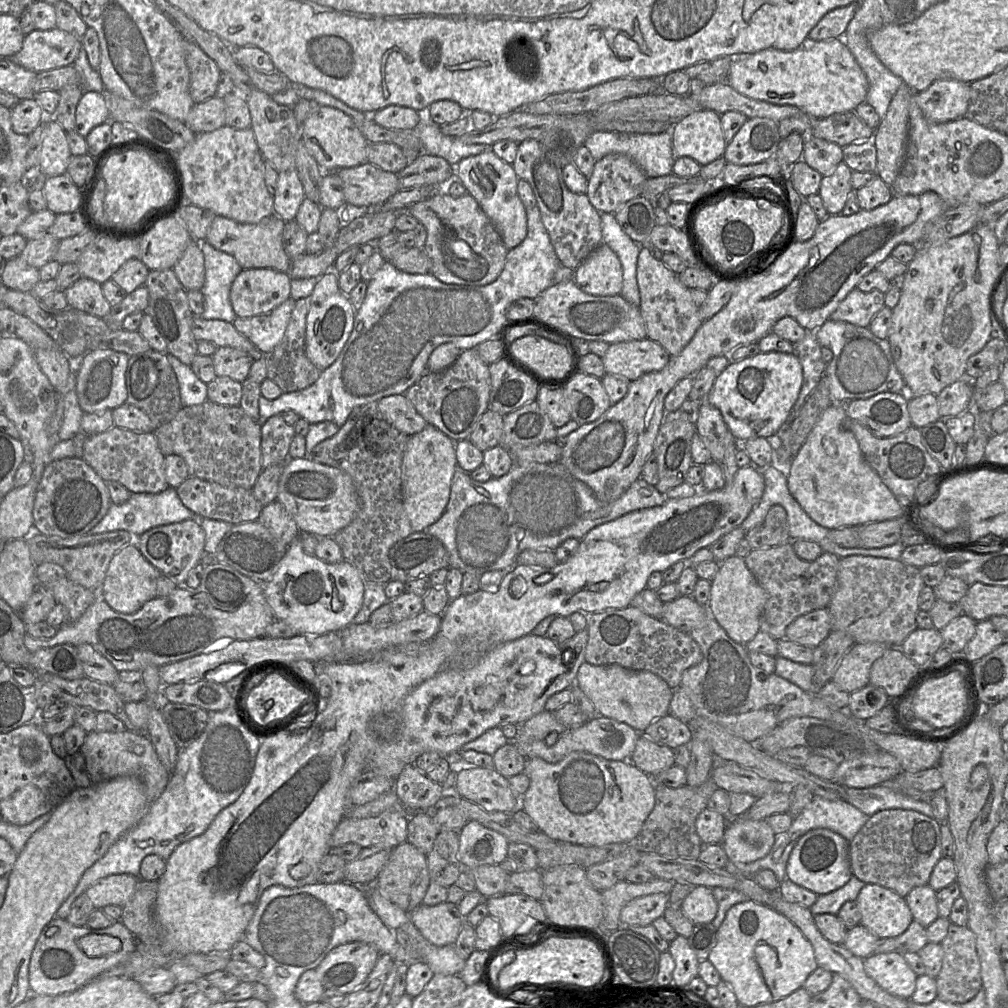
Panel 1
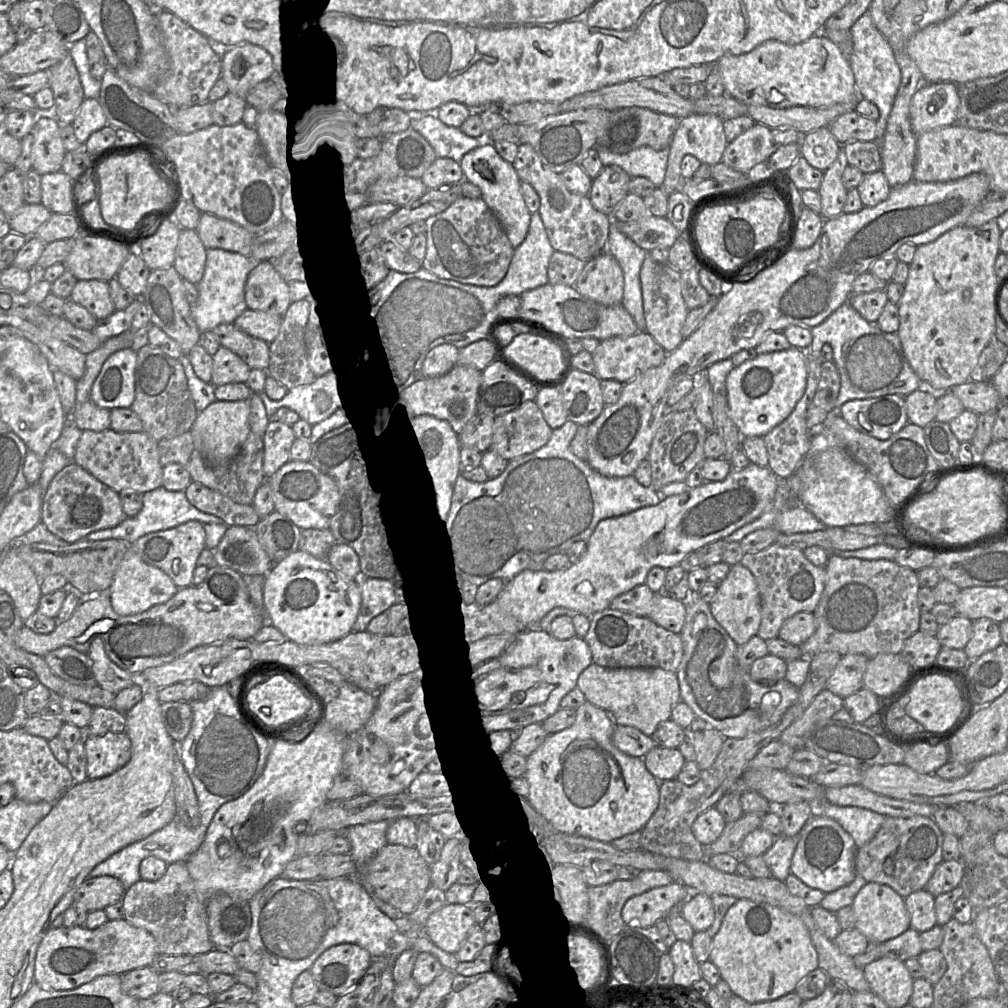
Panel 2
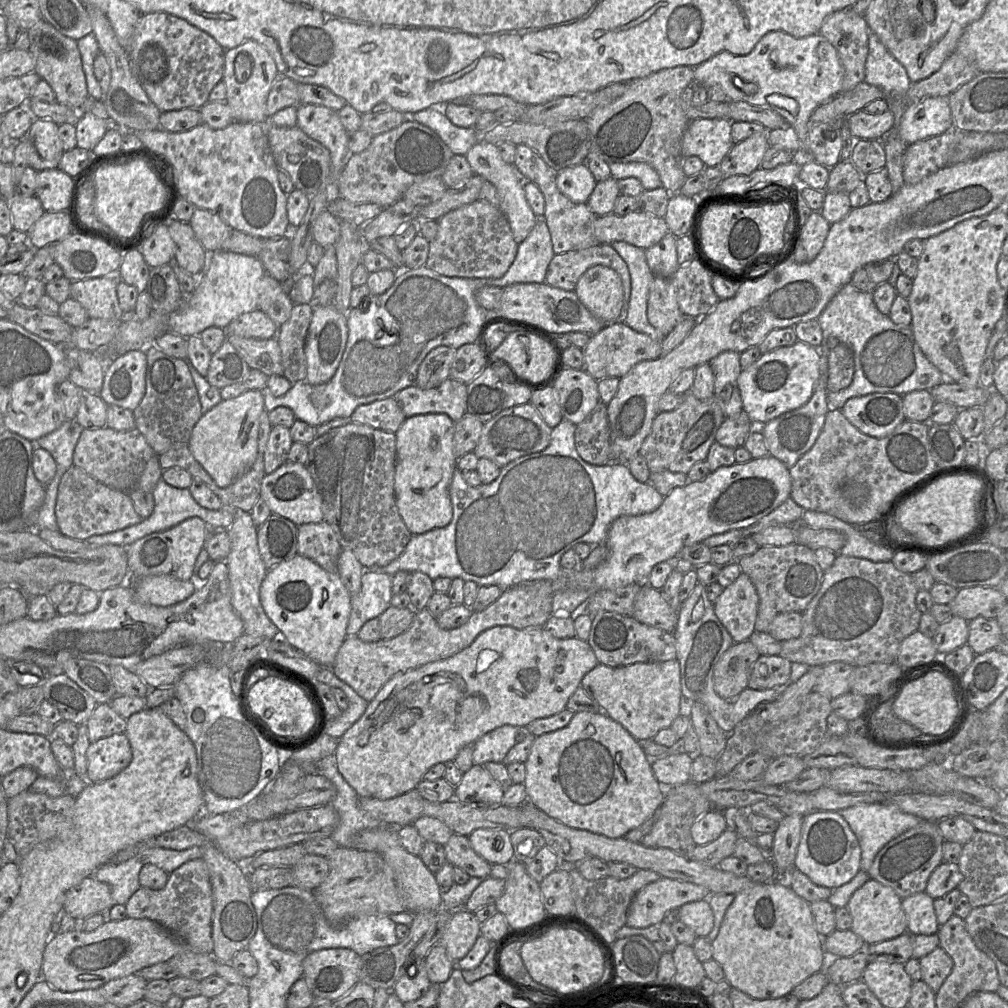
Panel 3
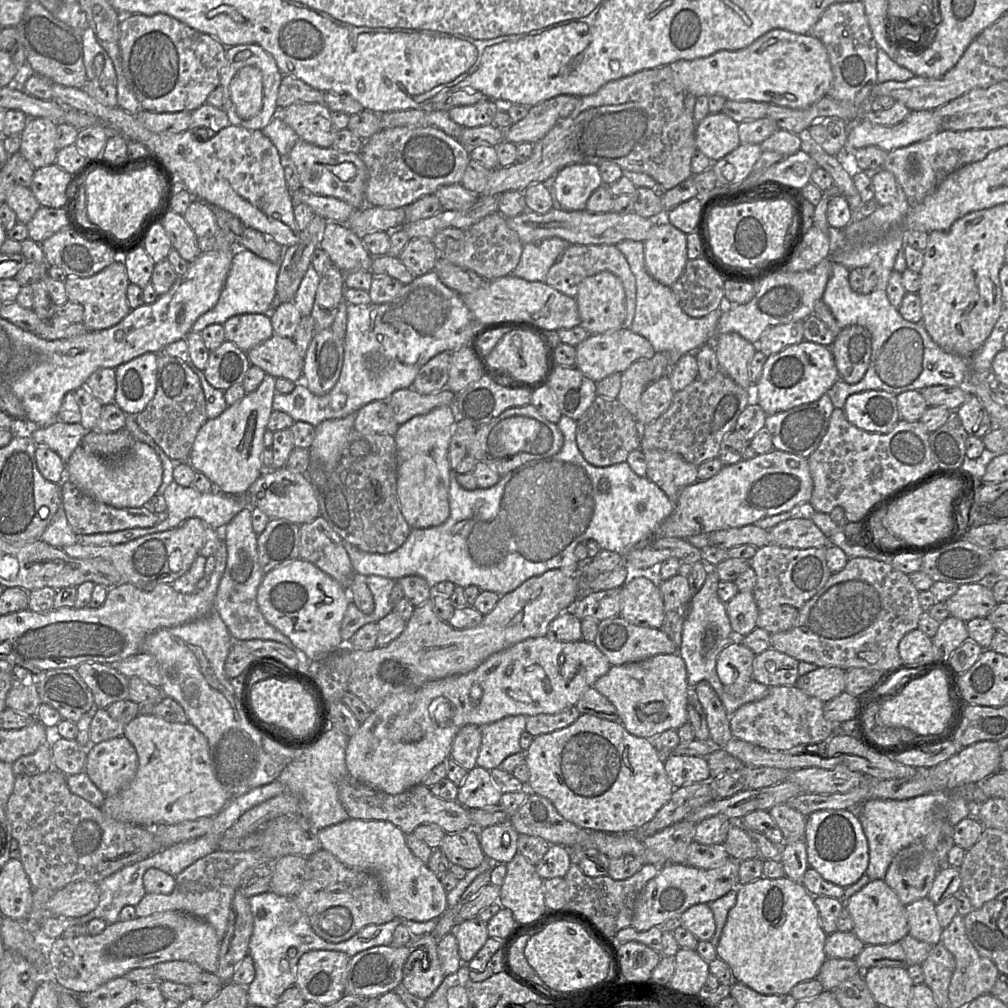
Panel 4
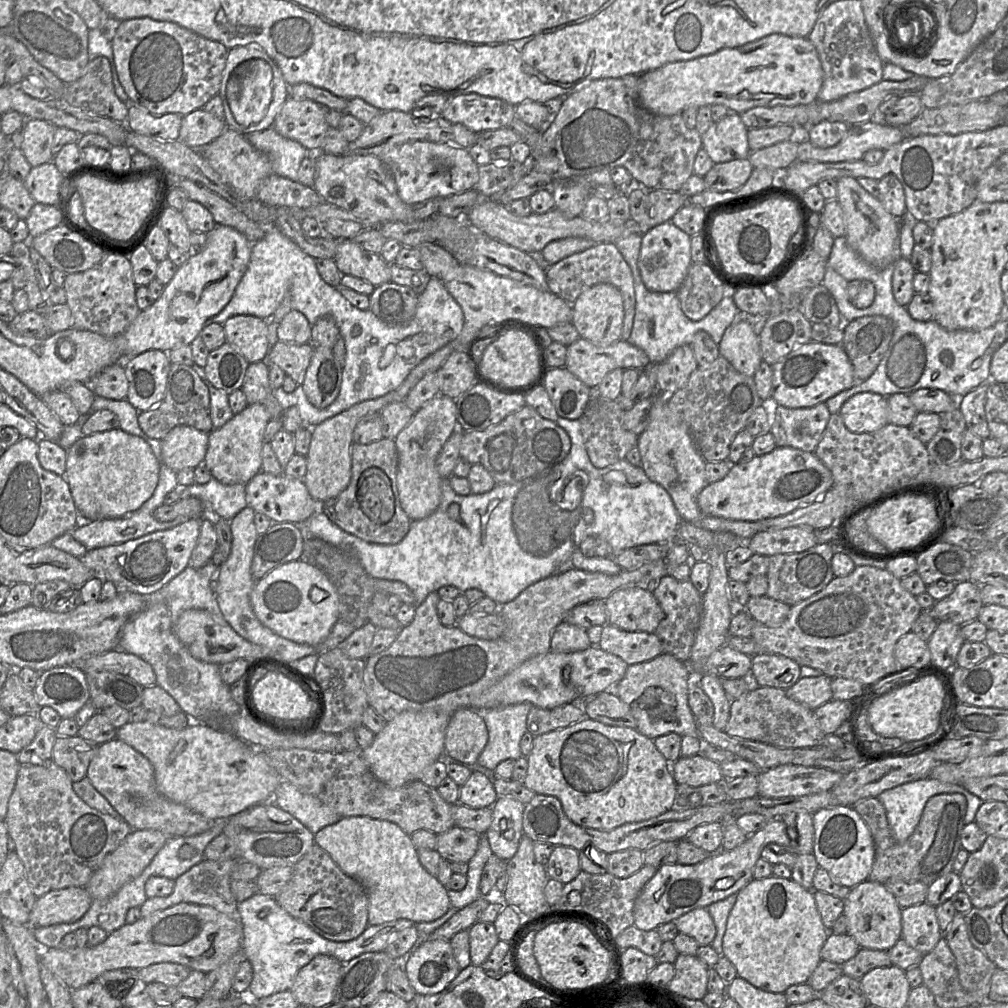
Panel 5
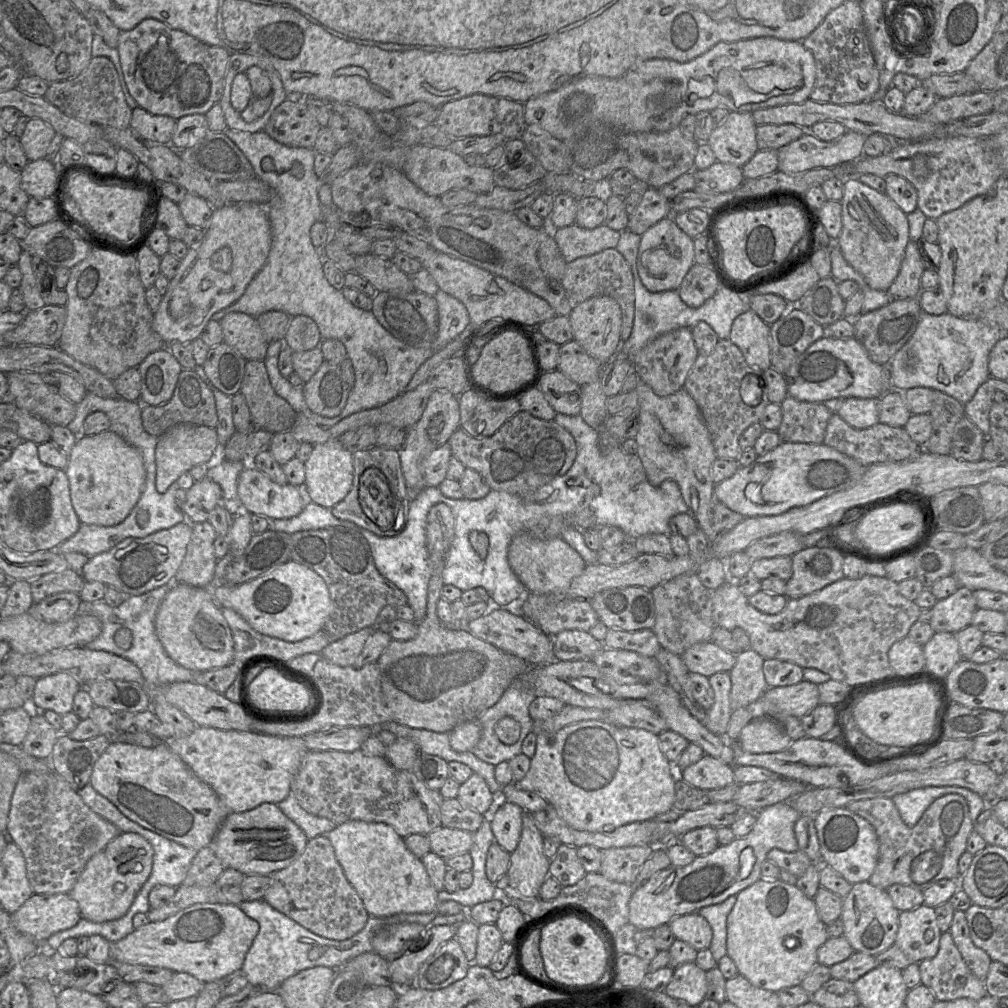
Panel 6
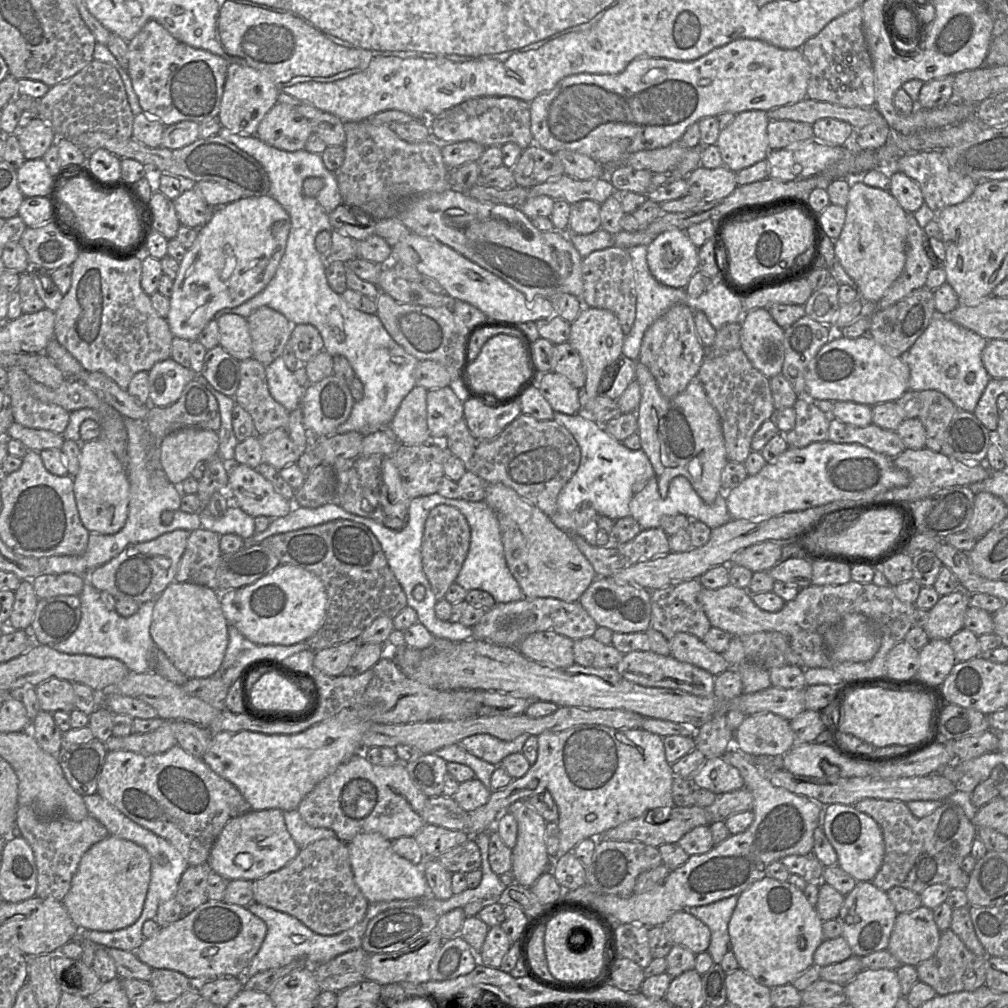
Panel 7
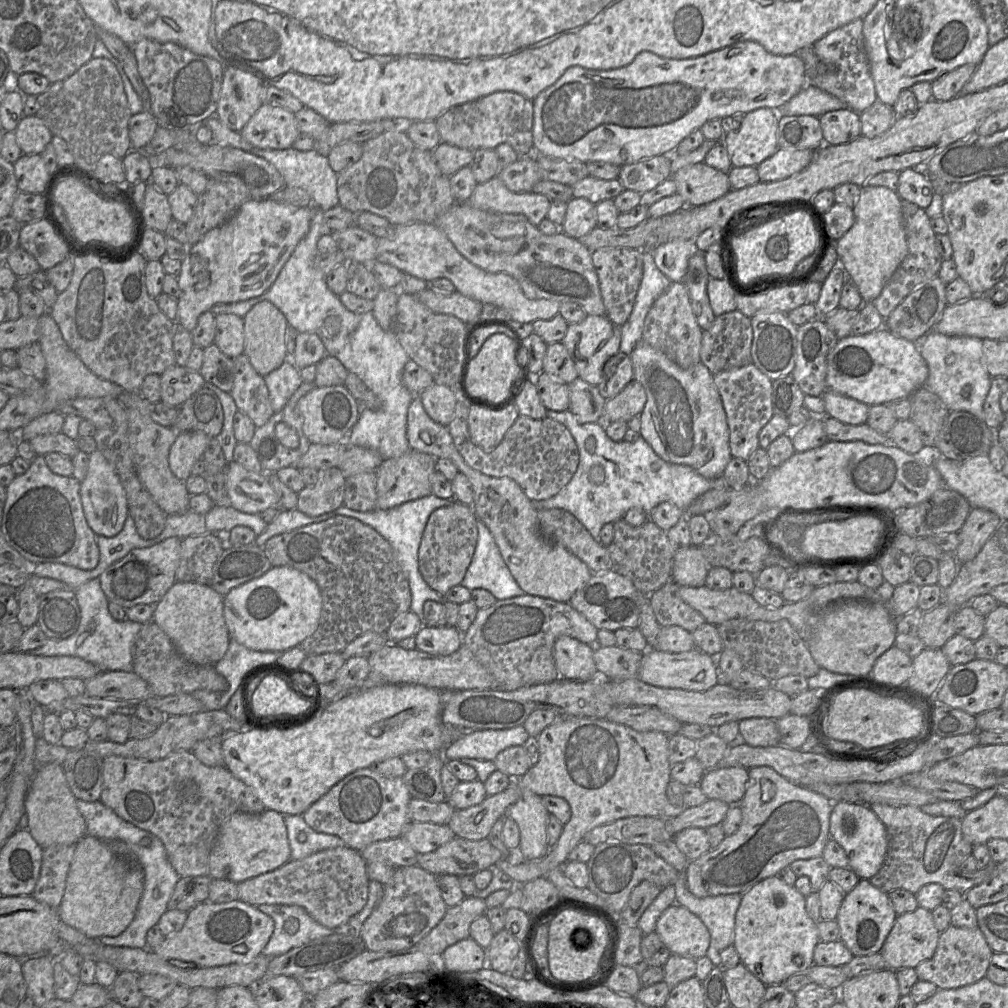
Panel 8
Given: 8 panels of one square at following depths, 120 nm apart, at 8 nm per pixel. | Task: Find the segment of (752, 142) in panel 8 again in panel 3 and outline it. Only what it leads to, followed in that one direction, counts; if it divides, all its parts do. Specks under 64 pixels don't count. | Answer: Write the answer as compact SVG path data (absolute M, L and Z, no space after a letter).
M727 118L690 120L682 138L682 158L697 156L706 167L718 166L734 145L732 122Z

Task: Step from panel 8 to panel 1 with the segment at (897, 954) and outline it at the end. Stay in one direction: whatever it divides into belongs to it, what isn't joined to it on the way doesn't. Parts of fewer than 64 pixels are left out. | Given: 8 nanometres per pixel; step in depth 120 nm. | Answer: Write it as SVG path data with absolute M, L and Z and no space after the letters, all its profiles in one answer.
M927 884L913 888L905 897L913 919L924 927L939 917L936 892Z

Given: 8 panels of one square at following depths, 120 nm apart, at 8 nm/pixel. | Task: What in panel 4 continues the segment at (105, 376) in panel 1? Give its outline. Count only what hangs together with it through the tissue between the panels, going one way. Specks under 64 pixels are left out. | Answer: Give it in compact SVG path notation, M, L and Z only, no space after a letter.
M152 352L144 353L115 368L117 387L114 403L126 414L137 415L153 399L157 385L157 354Z

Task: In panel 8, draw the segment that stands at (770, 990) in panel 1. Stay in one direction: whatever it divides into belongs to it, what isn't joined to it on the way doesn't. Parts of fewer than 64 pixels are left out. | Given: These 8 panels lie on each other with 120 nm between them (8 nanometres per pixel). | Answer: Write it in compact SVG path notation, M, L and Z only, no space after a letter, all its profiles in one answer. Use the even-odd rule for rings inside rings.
M772 876L742 894L741 904L735 917L733 946L739 954L741 963L766 986L782 984L793 975L806 972L814 963L813 953L819 941L818 923L808 916L806 897L794 886ZM794 955L802 955L802 963L798 966L793 963Z

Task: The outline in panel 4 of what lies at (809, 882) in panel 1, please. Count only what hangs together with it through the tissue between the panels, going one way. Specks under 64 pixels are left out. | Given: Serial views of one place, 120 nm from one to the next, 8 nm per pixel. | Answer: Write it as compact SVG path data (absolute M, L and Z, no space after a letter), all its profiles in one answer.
M822 810L810 814L807 817L804 840L809 868L816 870L826 881L847 888L866 873L869 864L869 846L855 810Z

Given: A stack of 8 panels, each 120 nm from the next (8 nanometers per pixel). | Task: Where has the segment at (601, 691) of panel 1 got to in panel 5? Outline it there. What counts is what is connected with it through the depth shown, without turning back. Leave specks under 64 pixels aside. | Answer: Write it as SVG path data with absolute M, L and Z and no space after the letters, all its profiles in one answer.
M662 653L650 661L629 665L625 676L614 686L613 690L629 706L637 723L636 730L644 736L652 740L668 733L699 737L697 720L688 704L689 686L693 680L694 675L687 663L678 660L671 654Z

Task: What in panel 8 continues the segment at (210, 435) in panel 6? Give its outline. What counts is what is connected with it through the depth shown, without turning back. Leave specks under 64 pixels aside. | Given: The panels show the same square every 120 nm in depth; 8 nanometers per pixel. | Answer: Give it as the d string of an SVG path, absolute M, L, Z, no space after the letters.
M201 431L181 432L169 452L169 467L182 481L191 475L191 469L203 454L211 437Z

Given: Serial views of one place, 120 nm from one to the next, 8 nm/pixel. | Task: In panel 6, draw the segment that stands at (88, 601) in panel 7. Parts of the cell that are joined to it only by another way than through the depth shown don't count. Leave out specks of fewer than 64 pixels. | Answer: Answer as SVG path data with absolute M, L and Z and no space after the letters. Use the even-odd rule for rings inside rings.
M167 584L156 588L148 593L138 596L127 596L126 599L116 607L111 607L103 601L83 603L83 612L97 617L102 623L100 635L85 645L90 650L107 651L131 661L141 671L145 683L161 686L175 682L195 682L199 673L182 667L172 660L155 632L155 617L157 610L173 584ZM121 628L132 632L133 641L129 649L124 650L115 643L114 636Z

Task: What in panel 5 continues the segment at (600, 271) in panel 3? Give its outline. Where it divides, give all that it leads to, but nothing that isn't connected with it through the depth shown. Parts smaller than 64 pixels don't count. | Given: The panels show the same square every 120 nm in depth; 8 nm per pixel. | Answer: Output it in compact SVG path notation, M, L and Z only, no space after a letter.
M608 283L584 289L572 304L571 323L581 338L597 346L608 346L621 339L623 320L624 306L621 292Z

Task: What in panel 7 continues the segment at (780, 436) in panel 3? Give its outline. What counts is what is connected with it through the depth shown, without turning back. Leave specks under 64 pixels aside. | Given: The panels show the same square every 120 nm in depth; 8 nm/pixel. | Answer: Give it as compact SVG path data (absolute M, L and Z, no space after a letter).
M799 396L793 406L795 426L784 434L788 447L803 448L813 442L826 441L831 414L826 414L808 396Z

